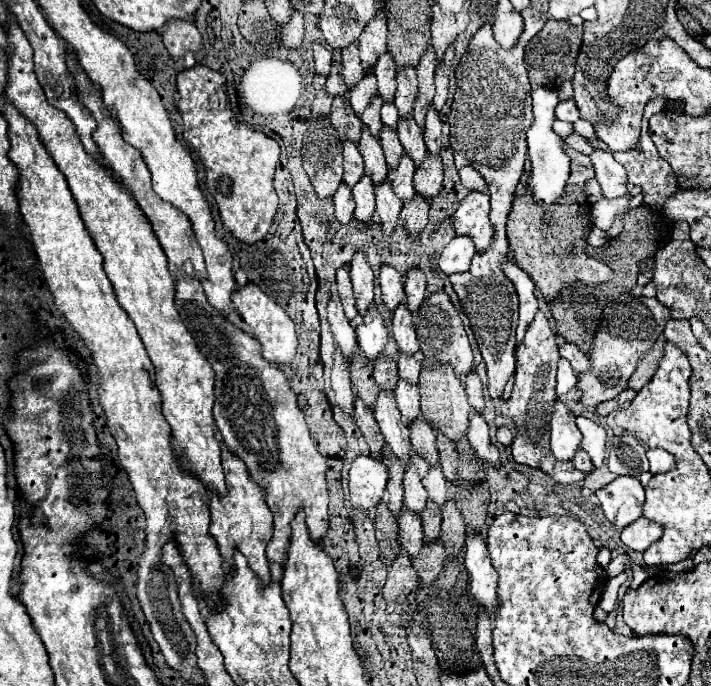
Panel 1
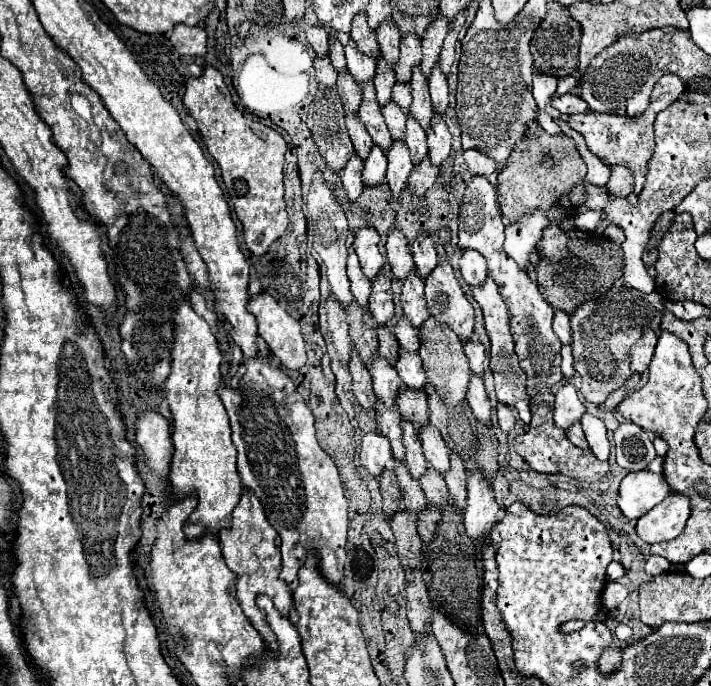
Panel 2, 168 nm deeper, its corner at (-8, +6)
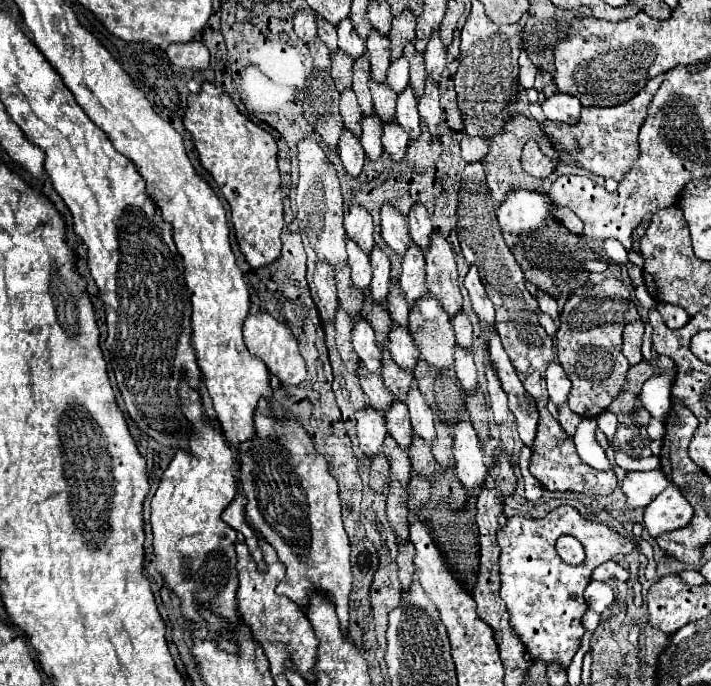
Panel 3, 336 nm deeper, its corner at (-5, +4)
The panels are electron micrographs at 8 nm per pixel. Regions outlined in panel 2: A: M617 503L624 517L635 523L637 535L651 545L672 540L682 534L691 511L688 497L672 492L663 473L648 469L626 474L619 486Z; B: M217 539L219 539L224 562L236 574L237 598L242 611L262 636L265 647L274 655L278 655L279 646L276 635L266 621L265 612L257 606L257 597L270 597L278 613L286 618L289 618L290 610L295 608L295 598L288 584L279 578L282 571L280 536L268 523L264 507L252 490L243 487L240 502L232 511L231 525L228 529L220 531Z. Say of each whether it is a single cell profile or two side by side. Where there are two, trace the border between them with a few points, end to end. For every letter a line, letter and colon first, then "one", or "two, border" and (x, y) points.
A: two, border (671, 491), (652, 507), (634, 522)
B: one

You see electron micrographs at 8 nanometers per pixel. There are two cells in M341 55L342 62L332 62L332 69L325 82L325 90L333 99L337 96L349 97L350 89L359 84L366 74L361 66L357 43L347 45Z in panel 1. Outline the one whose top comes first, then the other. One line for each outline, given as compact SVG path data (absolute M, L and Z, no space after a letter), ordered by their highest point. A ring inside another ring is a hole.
M357 43L347 45L347 48L342 49L341 72L344 83L349 89L360 83L366 72L361 66L359 57L359 47Z
M332 62L332 69L326 77L325 90L327 94L334 99L334 97L349 97L350 89L344 83L341 62Z

